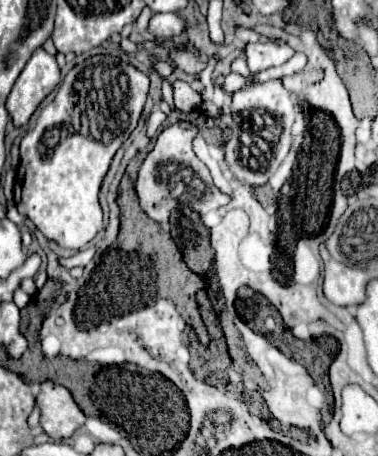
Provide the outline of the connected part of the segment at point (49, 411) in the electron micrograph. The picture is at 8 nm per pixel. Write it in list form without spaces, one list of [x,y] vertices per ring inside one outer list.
[[[52,381],[40,383],[36,405],[40,409],[40,425],[52,439],[70,437],[86,419],[70,391]]]

